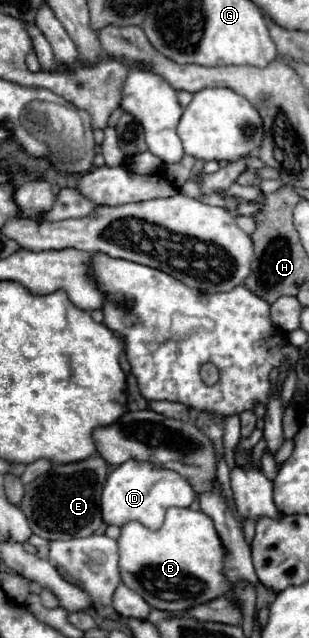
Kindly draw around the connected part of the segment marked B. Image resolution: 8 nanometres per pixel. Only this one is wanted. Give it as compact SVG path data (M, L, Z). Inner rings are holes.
M172 507L166 511L166 521L158 531L152 531L138 521L126 523L120 531L122 583L142 595L150 607L168 613L184 613L184 609L194 609L196 605L204 605L232 591L232 585L224 575L228 549L206 513Z

